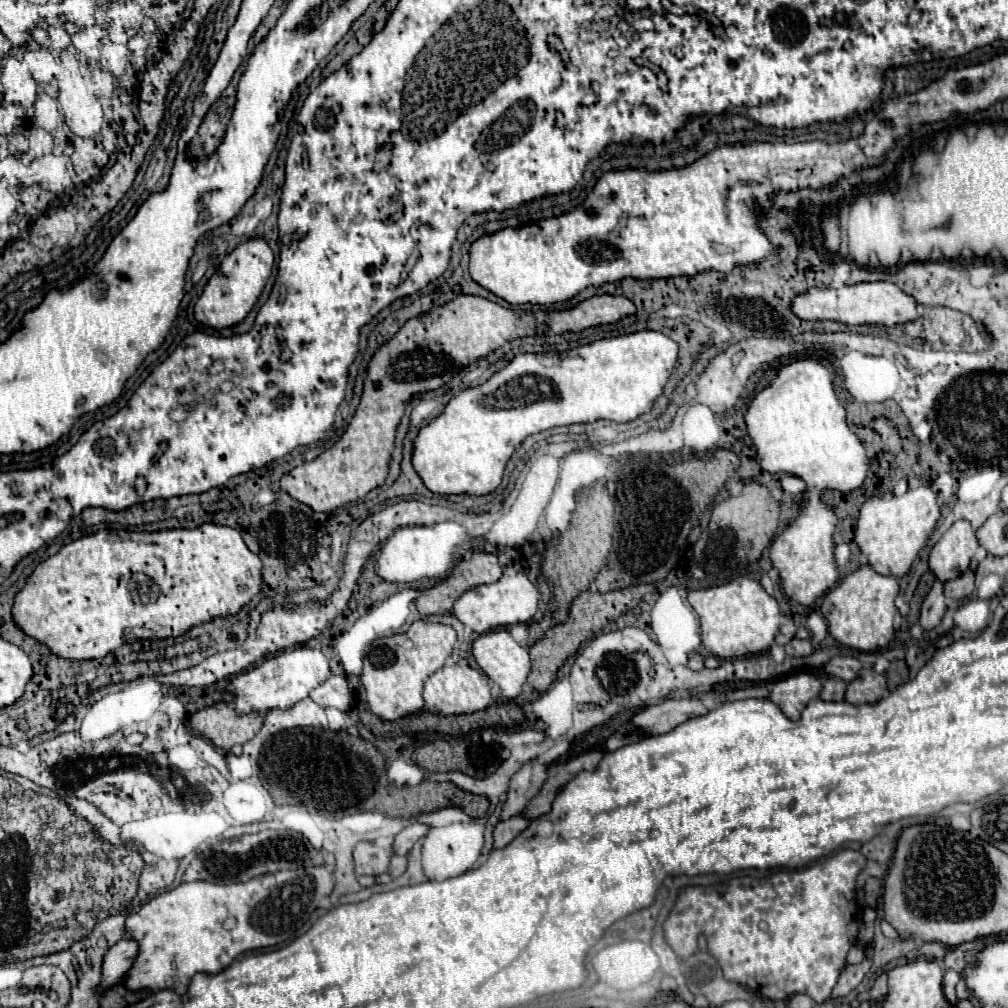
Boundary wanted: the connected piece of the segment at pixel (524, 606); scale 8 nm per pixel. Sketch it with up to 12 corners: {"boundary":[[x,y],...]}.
{"boundary":[[522,573],[468,589],[454,615],[482,635],[528,623],[540,593]]}

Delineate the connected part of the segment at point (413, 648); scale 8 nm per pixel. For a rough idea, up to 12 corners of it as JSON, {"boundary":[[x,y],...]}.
{"boundary":[[414,621],[376,639],[360,675],[370,711],[424,711],[422,685],[444,667],[452,627]]}

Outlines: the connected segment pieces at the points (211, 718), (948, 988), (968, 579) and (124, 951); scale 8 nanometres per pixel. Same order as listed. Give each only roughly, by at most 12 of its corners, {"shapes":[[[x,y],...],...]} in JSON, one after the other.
{"shapes":[[[230,705],[190,717],[192,729],[228,751],[262,727],[264,715],[238,717]],[[948,969],[943,977],[943,992],[952,1005],[961,976]],[[974,573],[944,585],[948,599],[964,599],[974,591]],[[120,939],[102,963],[100,989],[118,985],[130,969],[138,947]]]}

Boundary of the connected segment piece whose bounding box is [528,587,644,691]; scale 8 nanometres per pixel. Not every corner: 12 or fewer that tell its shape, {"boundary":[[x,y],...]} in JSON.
{"boundary":[[640,587],[580,593],[568,621],[530,647],[528,685],[546,691],[564,661],[634,609]]}

